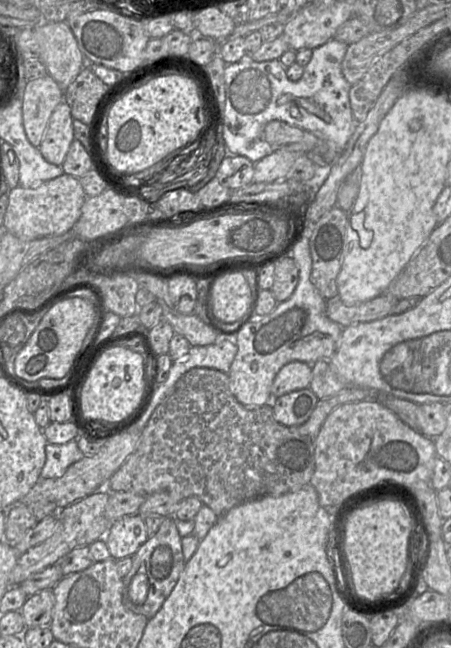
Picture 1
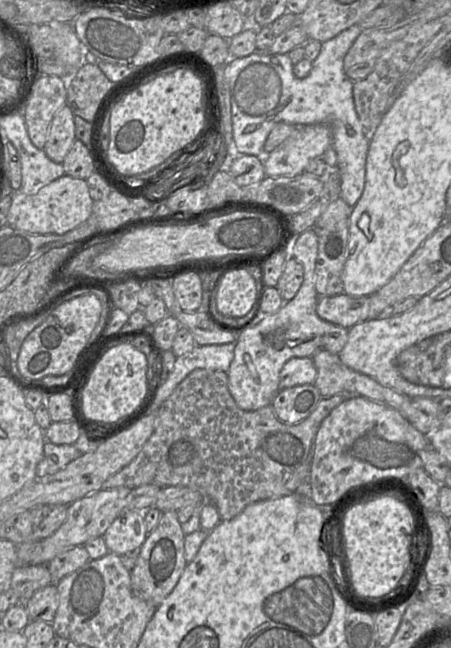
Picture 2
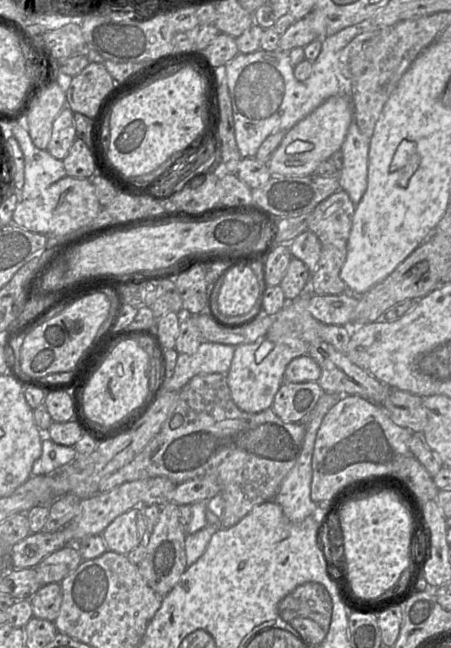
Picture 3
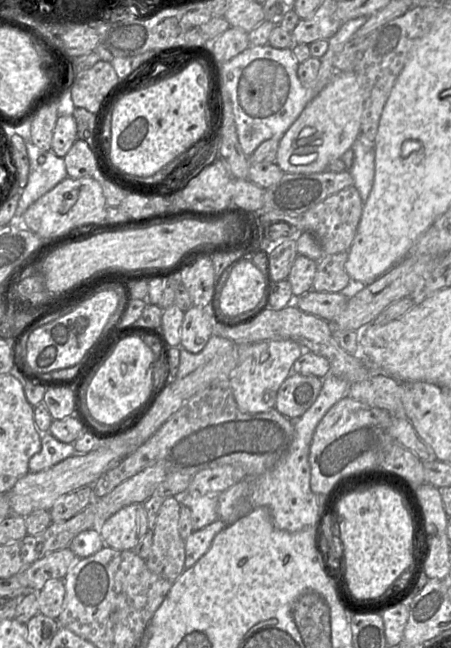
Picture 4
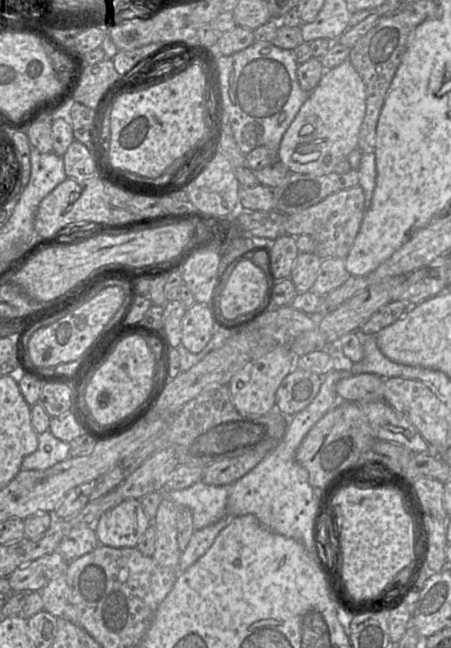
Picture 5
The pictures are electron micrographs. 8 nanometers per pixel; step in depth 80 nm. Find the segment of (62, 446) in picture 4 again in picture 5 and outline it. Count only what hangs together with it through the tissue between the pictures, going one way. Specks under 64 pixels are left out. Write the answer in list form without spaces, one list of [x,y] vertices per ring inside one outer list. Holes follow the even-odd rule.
[[[50,430],[38,434],[38,448],[27,455],[21,464],[23,470],[44,471],[70,457],[70,443],[56,438]]]

